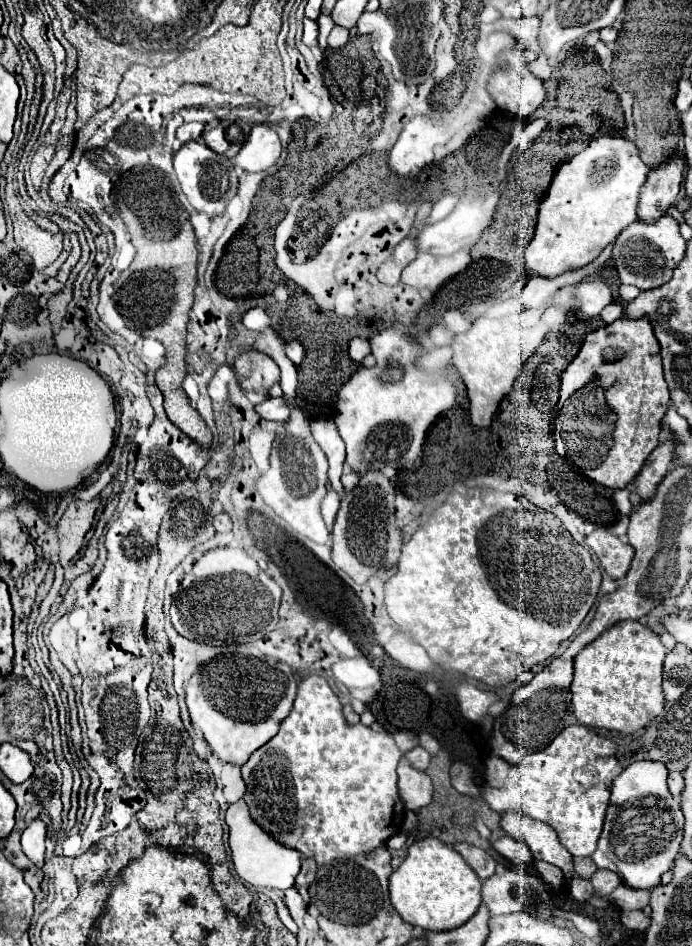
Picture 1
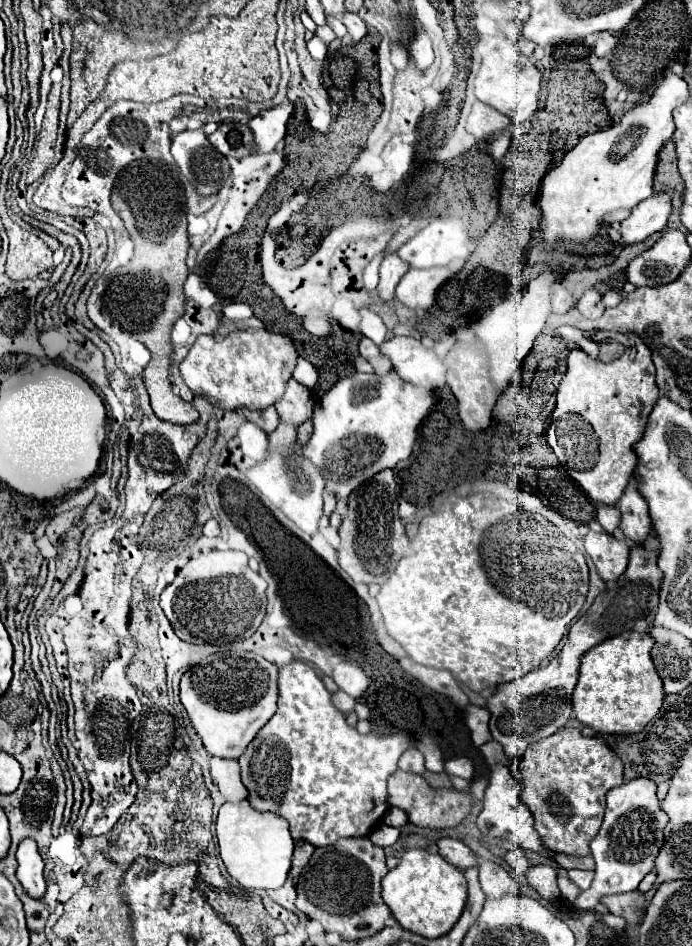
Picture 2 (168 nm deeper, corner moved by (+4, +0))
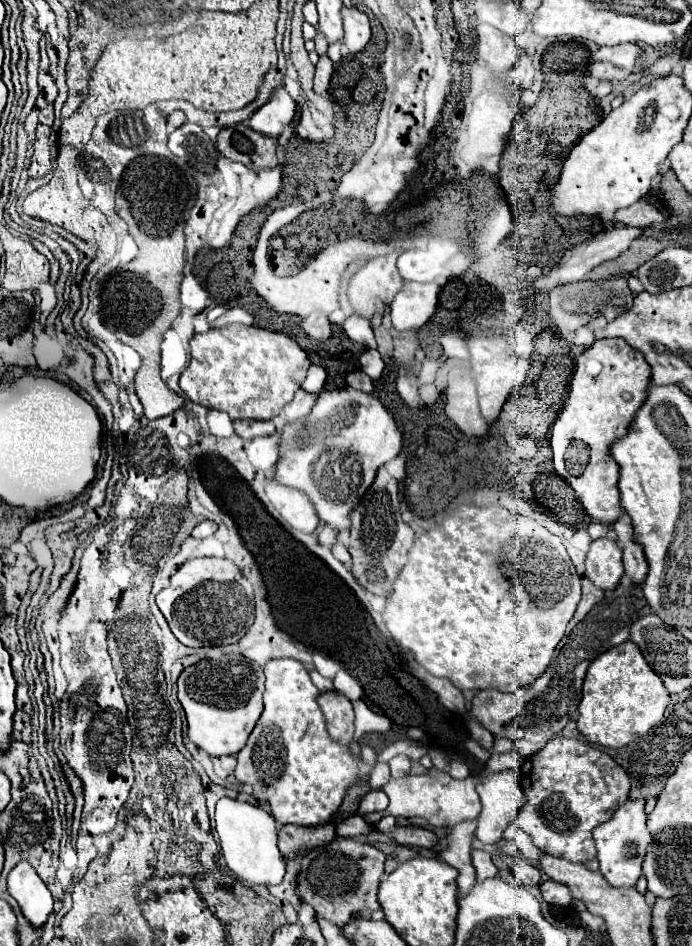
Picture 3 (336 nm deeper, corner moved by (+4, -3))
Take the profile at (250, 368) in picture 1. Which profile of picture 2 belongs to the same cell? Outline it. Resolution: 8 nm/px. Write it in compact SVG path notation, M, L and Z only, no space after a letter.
M247 328L229 332L225 338L201 334L187 358L179 364L183 382L191 392L223 410L263 410L281 400L285 384L297 366L297 348L291 338L267 330Z

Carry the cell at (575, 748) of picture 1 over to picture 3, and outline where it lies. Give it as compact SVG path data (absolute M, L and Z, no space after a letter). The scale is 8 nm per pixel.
M553 737L541 751L529 757L531 761L531 789L527 789L527 803L517 817L517 825L531 835L533 843L547 855L561 855L575 863L585 863L595 857L595 841L591 831L609 819L613 811L627 801L629 795L629 775L615 763L607 753L581 743L579 739Z

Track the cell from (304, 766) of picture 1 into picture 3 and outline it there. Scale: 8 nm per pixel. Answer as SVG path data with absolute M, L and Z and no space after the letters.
M275 659L263 669L267 677L265 711L247 745L237 755L235 777L253 787L253 797L265 801L281 825L327 825L339 815L347 791L357 783L369 781L373 765L329 737L323 711L317 703L319 689L311 683L301 661Z

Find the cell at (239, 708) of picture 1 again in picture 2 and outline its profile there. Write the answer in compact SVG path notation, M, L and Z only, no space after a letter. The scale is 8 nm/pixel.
M229 652L229 654L213 654L189 668L181 678L181 702L189 714L189 720L197 734L203 740L203 746L211 756L219 758L239 758L247 744L253 740L255 732L263 728L263 724L277 710L277 666L267 662L255 652Z

